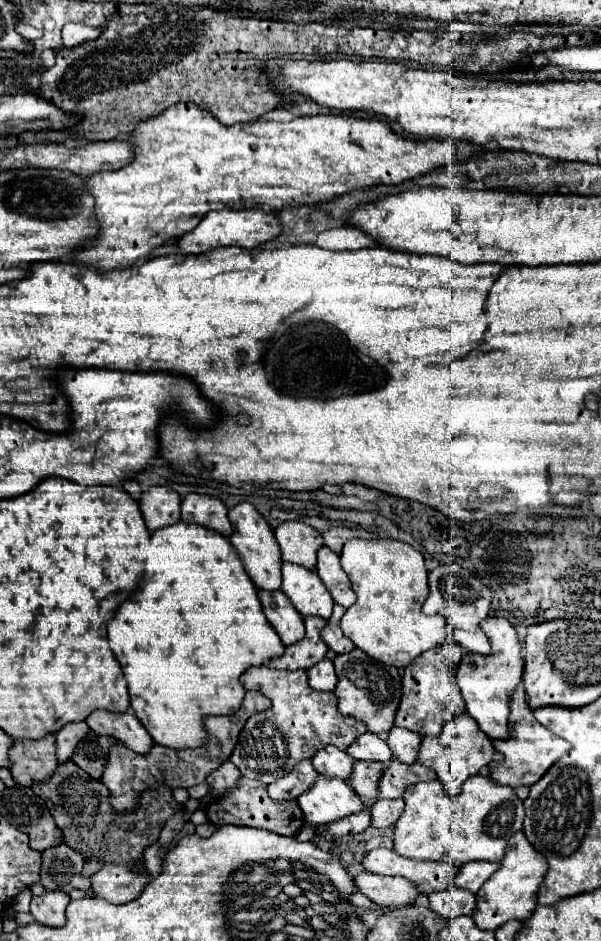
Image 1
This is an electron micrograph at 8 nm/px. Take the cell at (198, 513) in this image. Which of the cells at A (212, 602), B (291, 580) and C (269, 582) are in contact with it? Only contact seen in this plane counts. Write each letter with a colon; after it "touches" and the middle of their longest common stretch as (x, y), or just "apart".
A: touches (206, 526)
B: apart
C: touches (229, 522)

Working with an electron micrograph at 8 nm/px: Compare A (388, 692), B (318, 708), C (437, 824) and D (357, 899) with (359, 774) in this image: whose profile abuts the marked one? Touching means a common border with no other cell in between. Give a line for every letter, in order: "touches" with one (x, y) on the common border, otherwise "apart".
A: apart
B: apart
C: apart
D: apart

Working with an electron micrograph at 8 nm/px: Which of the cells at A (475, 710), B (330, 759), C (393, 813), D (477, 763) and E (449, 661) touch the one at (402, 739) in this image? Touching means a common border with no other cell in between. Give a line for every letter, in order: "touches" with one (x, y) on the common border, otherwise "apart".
A: apart
B: apart
C: apart
D: touches (419, 747)
E: touches (409, 729)

